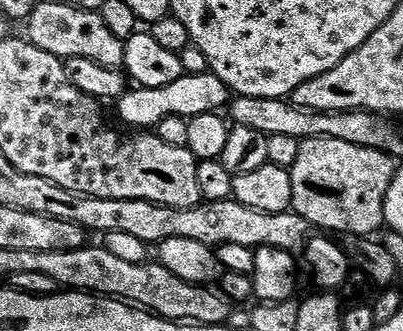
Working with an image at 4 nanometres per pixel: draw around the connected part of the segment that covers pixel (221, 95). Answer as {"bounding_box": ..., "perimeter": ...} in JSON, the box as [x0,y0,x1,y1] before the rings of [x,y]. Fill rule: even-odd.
{"bounding_box":[115,73,231,129],"perimeter":[[[211,73],[204,75],[184,75],[179,81],[171,85],[163,85],[163,89],[140,89],[126,90],[120,99],[116,100],[115,107],[121,114],[121,119],[129,129],[156,129],[163,117],[183,117],[194,119],[203,113],[224,112],[231,102],[229,86],[219,77]],[[129,126],[129,127],[128,127]]]}

